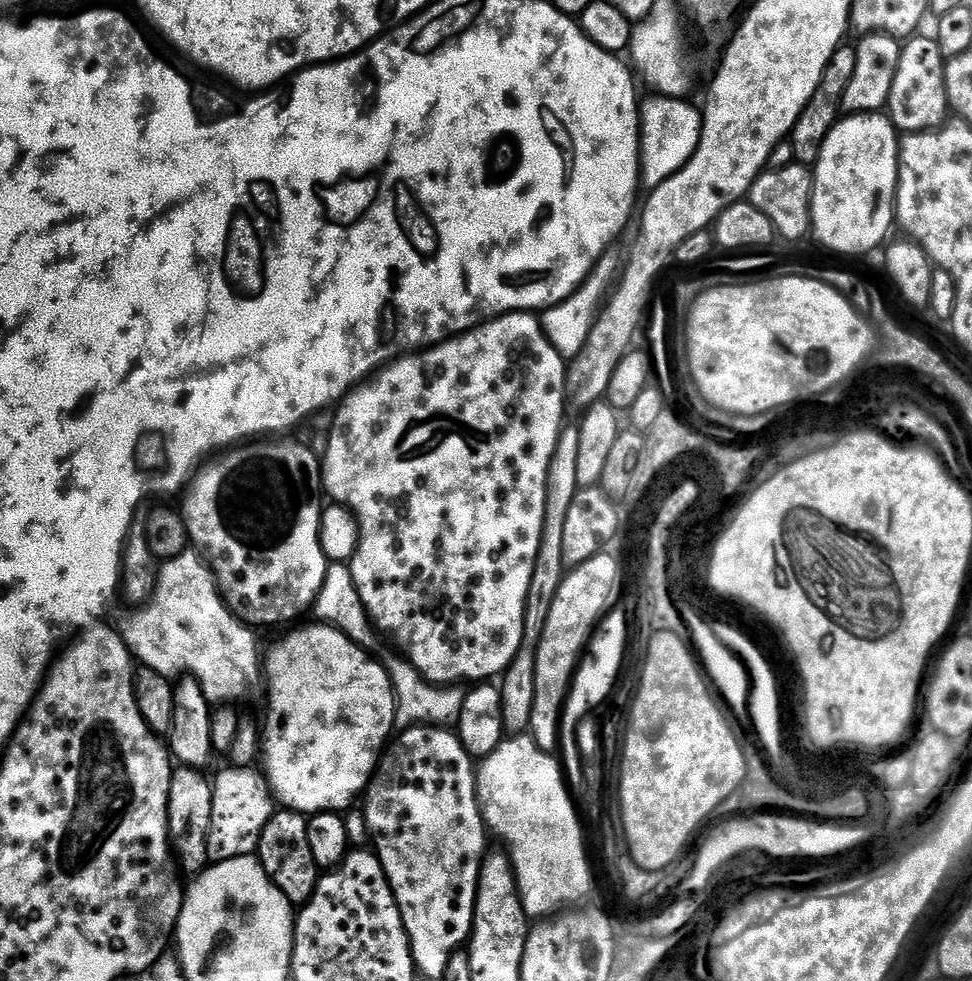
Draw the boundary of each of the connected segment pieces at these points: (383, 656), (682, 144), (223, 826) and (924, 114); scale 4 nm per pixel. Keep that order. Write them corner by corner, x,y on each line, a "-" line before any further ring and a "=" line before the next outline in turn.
379,633
372,638
372,644
363,643
360,648
379,660
391,680
396,698
395,724
397,729
403,730
419,724
446,726
457,721
466,696
463,687
459,685
434,685
429,683
403,655
393,651
=
659,94
649,97
640,106
640,184
651,190
682,170
694,155
702,134
704,117
697,105
695,108
687,104
687,99
=
228,766
212,782
210,830
207,832
209,863
253,855
258,849
261,830
276,811
276,800
267,777
255,767
=
913,35
903,41
898,58
897,72
894,74
893,85
890,88
889,100
886,105
886,115
892,125
901,133
926,132
929,128
939,128
949,119
948,95
946,94
946,74
944,65
946,58
938,46
938,42
931,35

